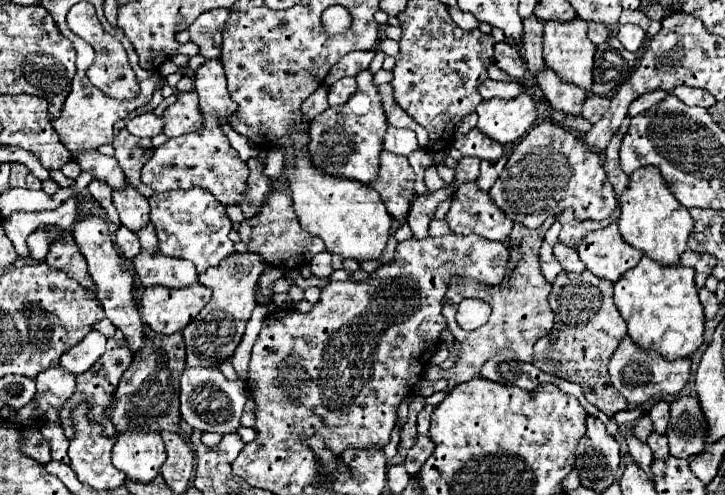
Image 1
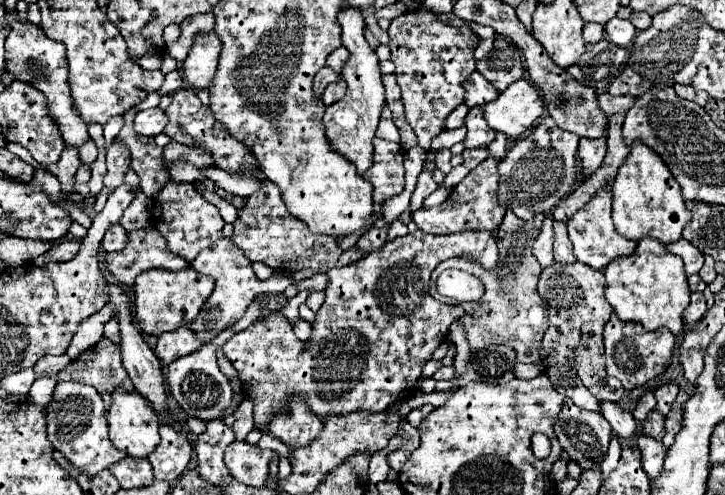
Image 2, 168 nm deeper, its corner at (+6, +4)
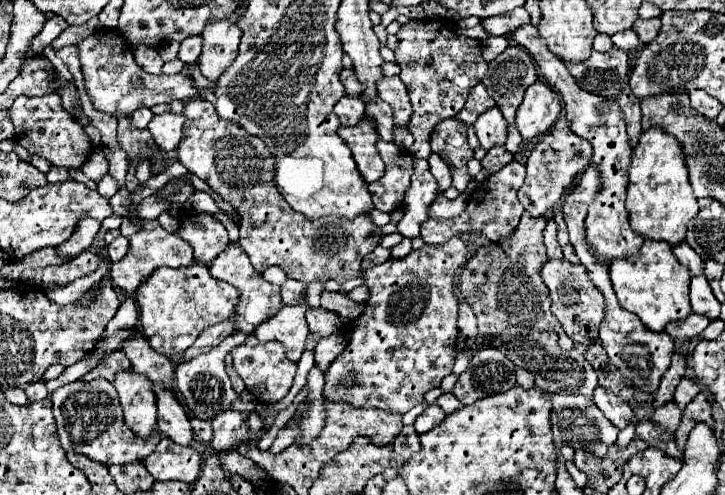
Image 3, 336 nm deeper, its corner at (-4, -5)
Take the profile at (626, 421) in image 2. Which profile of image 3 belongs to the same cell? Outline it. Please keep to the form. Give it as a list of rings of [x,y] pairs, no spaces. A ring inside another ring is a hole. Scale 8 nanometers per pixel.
[[[597,386],[597,388],[595,388],[593,402],[597,404],[597,408],[599,408],[619,430],[623,430],[623,428],[629,424],[631,416],[633,416],[631,406],[629,406],[623,398],[611,394],[611,390],[607,390],[607,388],[603,388],[603,386]]]

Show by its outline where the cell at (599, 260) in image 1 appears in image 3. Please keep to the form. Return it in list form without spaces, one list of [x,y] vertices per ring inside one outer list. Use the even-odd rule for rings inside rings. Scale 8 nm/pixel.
[[[531,24],[521,26],[519,30],[515,30],[509,40],[517,42],[519,46],[527,48],[529,54],[535,58],[537,62],[537,70],[539,76],[543,76],[543,80],[555,90],[559,92],[563,104],[565,104],[565,118],[571,126],[571,130],[589,140],[593,146],[593,158],[591,164],[595,164],[601,172],[601,188],[595,194],[589,214],[585,218],[585,228],[587,228],[587,240],[593,246],[595,254],[607,262],[611,262],[613,258],[629,258],[633,254],[639,252],[639,246],[643,244],[643,238],[639,234],[635,234],[635,230],[631,230],[629,224],[629,214],[625,208],[625,196],[627,196],[627,166],[631,162],[631,146],[629,146],[629,138],[627,138],[627,126],[623,122],[623,112],[619,110],[619,104],[615,100],[603,98],[603,96],[595,96],[585,92],[583,88],[577,86],[575,78],[569,74],[569,70],[565,68],[563,60],[559,60],[543,42],[543,38],[539,36],[537,28]]]

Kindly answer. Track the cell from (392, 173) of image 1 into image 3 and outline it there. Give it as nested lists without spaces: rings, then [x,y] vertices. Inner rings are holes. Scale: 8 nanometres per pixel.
[[[381,138],[377,140],[377,150],[387,168],[379,180],[369,184],[369,192],[377,210],[393,212],[409,188],[413,174],[413,156],[393,142],[383,142]]]

